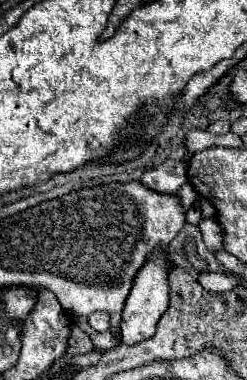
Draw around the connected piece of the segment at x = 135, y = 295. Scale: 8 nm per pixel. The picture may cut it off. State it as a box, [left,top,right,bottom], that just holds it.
[122,254,168,346]

